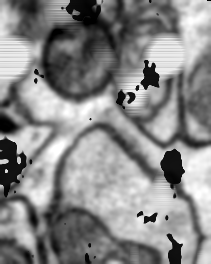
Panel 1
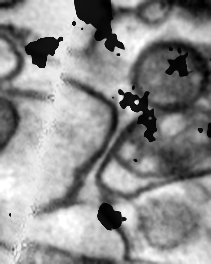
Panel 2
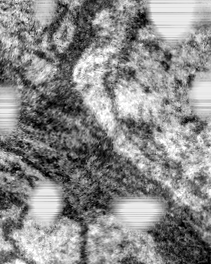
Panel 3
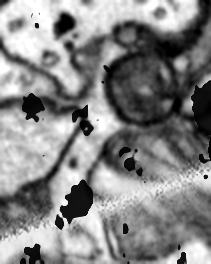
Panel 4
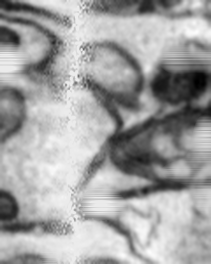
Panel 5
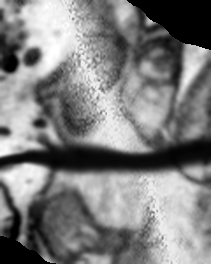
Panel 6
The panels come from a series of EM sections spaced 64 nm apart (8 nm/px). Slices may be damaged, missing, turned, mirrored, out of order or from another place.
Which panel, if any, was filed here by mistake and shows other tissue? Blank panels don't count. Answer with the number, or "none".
3

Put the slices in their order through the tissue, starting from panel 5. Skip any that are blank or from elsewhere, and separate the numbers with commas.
5, 2, 1, 4, 6

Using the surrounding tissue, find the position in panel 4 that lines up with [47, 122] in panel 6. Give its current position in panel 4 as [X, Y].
[98, 53]

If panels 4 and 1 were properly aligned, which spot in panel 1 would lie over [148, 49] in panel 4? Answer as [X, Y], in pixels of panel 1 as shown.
[41, 47]

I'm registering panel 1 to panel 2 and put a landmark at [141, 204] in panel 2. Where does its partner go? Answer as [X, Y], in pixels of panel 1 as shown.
[200, 114]

